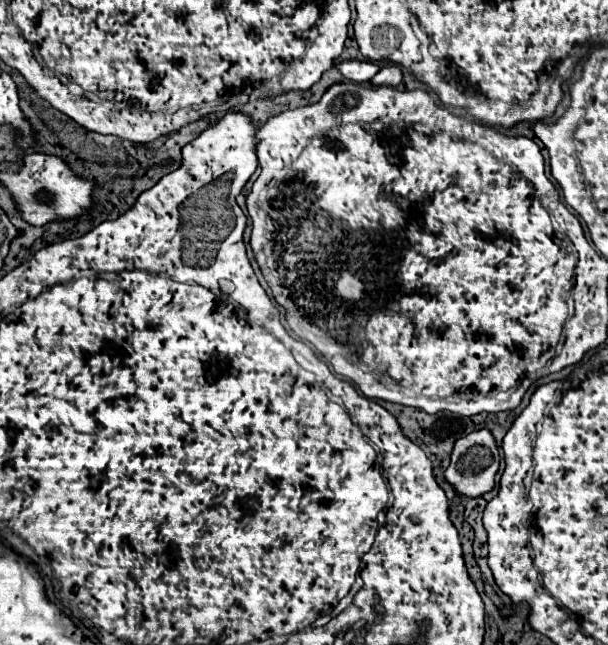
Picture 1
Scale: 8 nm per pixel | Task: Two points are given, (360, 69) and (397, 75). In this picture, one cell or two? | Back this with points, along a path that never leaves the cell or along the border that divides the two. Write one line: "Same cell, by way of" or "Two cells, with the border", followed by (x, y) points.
Two cells, with the border (369, 84), (370, 81), (375, 77), (375, 74), (379, 73), (379, 70), (381, 70), (382, 65)

